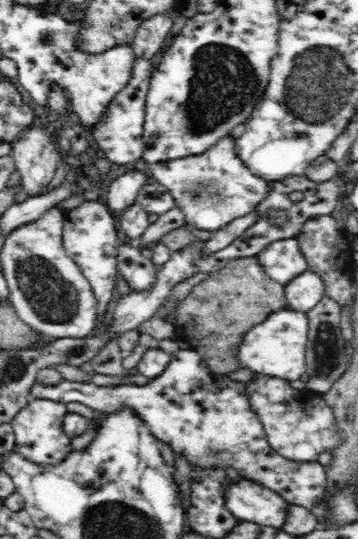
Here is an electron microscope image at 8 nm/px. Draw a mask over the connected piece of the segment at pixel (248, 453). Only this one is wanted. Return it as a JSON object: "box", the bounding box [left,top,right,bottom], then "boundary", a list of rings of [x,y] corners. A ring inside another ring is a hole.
{"box":[31,348,327,510],"boundary":[[[190,348],[180,349],[177,353],[170,354],[169,365],[157,377],[150,379],[145,385],[117,384],[116,386],[97,386],[93,382],[70,382],[63,379],[57,385],[43,385],[33,383],[31,395],[33,398],[48,399],[51,401],[69,403],[78,401],[91,407],[95,413],[115,413],[121,407],[132,409],[148,425],[151,433],[160,442],[167,443],[174,454],[183,455],[188,459],[191,467],[199,469],[229,469],[233,467],[238,476],[243,479],[252,479],[267,489],[278,493],[287,504],[301,506],[311,510],[315,501],[325,493],[327,472],[319,462],[298,462],[288,460],[279,455],[269,445],[261,420],[257,412],[251,408],[245,383],[227,378],[225,375],[214,374],[201,359],[201,356]]]}

